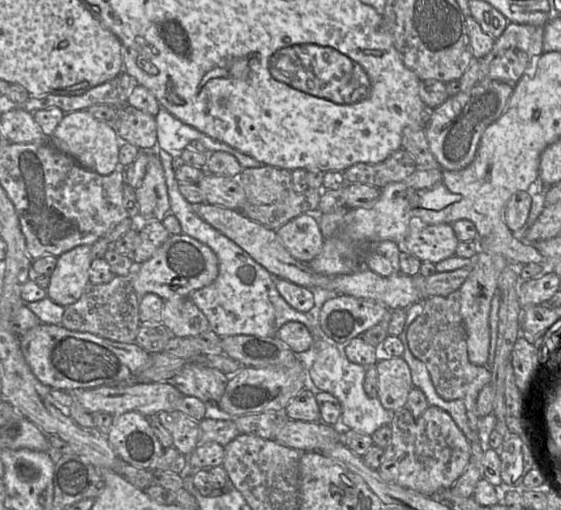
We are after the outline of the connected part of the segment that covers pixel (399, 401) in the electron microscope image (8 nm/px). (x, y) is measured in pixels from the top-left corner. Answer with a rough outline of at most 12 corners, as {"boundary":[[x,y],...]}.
{"boundary":[[381,354],[377,395],[393,412],[413,388],[407,362]]}

